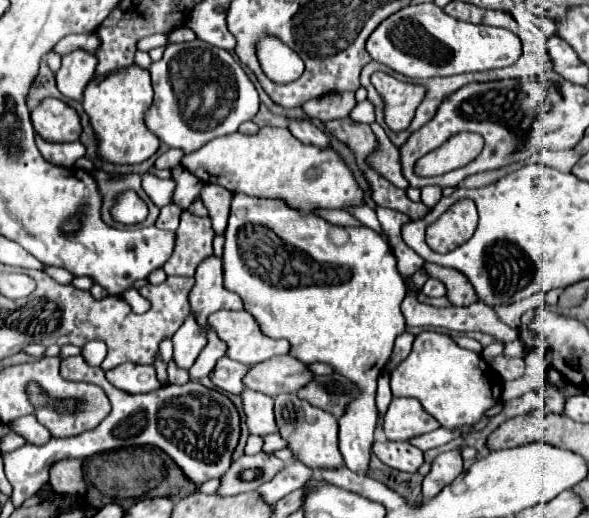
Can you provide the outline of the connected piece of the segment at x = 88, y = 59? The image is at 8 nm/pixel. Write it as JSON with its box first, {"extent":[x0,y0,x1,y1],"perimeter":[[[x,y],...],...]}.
{"extent":[57,50,95,100],"perimeter":[[[75,50],[63,56],[61,70],[57,76],[57,90],[69,100],[81,100],[87,82],[95,72],[95,56],[83,50]]]}

